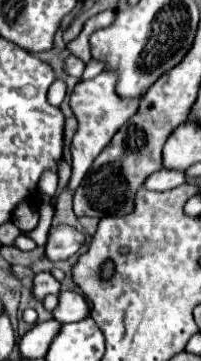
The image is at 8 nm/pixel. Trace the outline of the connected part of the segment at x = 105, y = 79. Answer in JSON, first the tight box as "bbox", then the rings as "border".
{"bbox":[67,72,139,192],"border":[[[101,72],[93,80],[77,82],[77,86],[71,94],[69,106],[71,106],[71,110],[79,122],[77,134],[71,140],[73,174],[71,174],[69,184],[67,184],[67,190],[75,192],[75,188],[81,184],[83,176],[87,174],[87,170],[91,168],[91,164],[99,156],[99,152],[109,144],[113,134],[137,112],[139,98],[119,98],[115,92],[115,74],[113,72]]]}

